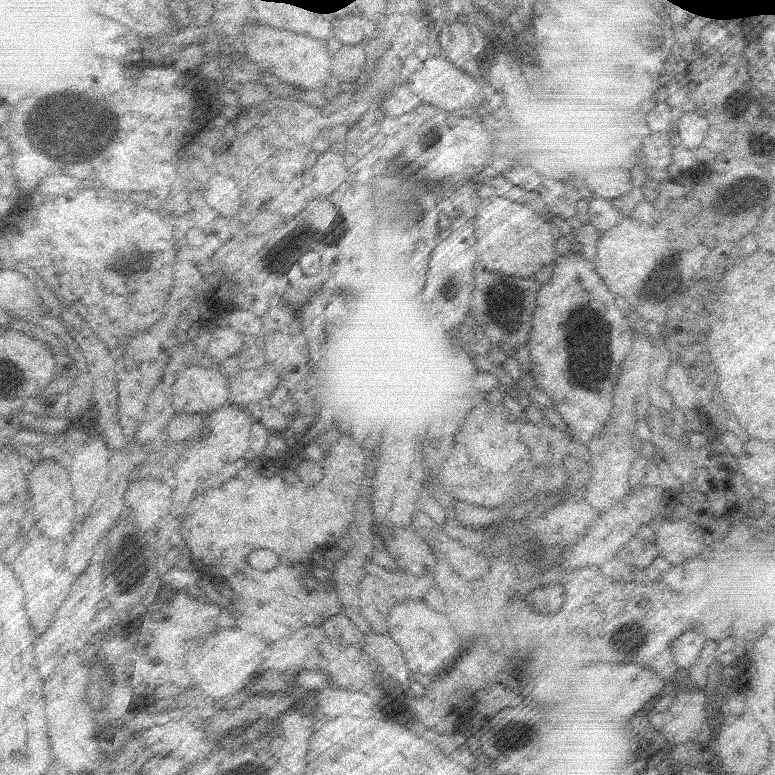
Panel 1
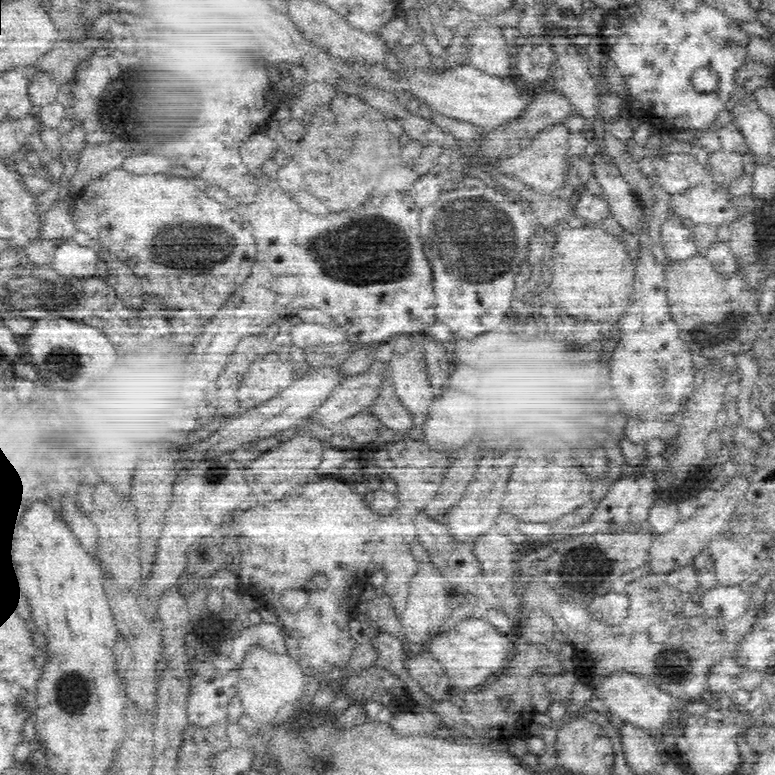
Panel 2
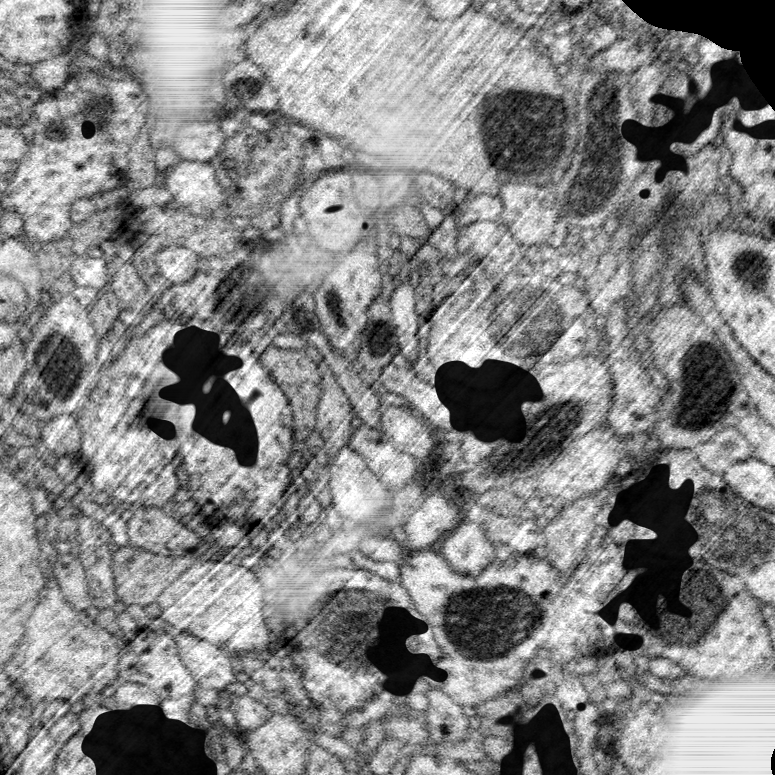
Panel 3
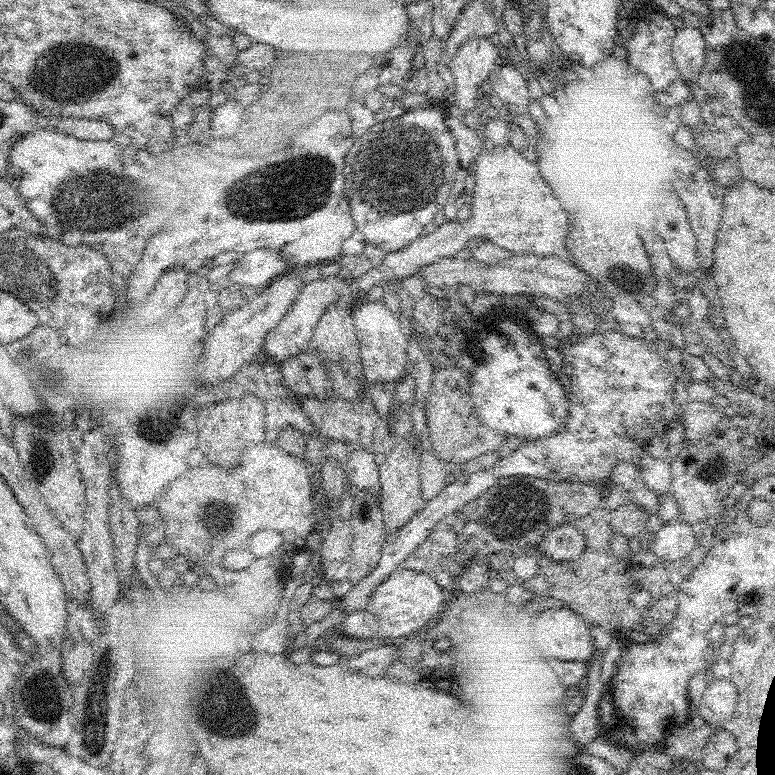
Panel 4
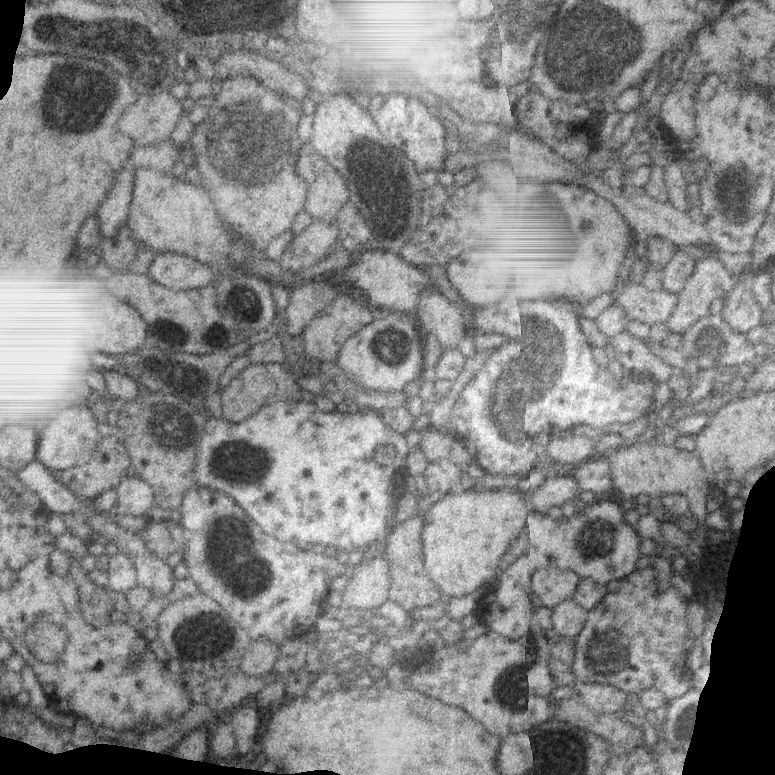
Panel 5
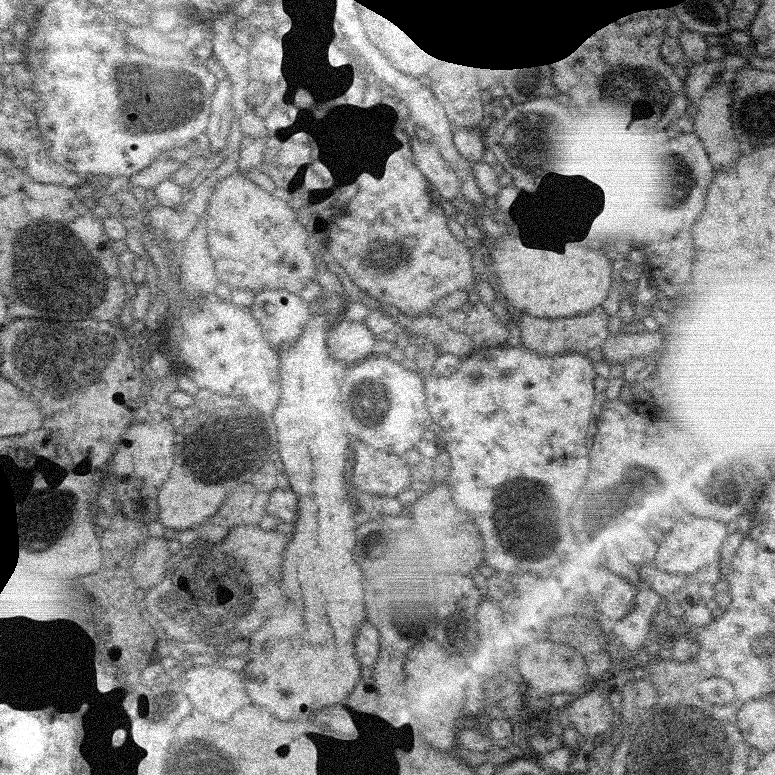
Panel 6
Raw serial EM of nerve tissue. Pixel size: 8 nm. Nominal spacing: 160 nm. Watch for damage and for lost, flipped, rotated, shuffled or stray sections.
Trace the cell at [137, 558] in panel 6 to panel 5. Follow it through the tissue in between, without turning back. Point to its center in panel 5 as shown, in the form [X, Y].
[230, 65]

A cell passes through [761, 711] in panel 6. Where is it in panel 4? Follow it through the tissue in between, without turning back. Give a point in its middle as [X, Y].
[718, 705]

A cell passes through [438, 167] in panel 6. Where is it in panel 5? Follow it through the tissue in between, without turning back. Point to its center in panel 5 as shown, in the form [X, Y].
[573, 451]

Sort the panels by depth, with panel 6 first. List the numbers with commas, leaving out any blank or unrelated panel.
6, 5, 3, 4, 2, 1

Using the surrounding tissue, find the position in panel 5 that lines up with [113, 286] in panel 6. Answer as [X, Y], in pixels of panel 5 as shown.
[572, 88]

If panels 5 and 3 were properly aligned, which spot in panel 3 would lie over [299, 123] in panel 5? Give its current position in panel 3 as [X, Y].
[564, 363]

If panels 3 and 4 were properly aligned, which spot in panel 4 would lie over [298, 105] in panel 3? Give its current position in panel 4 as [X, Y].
[427, 707]

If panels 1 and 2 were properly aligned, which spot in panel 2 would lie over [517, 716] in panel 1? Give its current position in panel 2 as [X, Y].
[572, 717]

